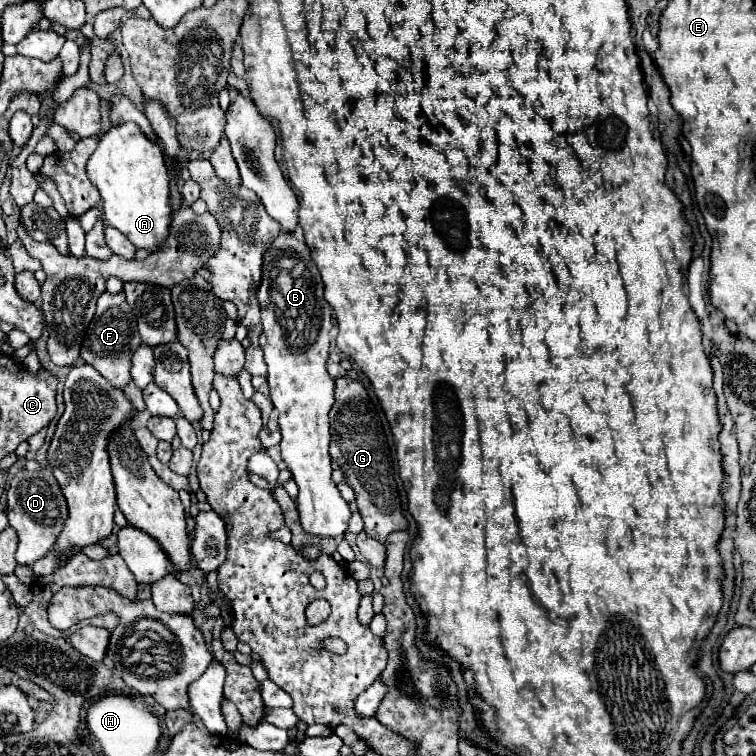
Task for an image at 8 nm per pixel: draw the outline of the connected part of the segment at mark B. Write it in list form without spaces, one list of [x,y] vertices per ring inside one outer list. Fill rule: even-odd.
[[[279,233],[275,243],[267,249],[263,255],[263,279],[257,289],[257,299],[261,303],[261,349],[265,353],[265,363],[269,367],[267,371],[267,383],[271,387],[271,401],[273,407],[279,411],[279,429],[281,429],[281,457],[287,463],[289,471],[293,473],[295,483],[299,485],[299,497],[297,497],[297,509],[301,517],[301,525],[307,533],[321,535],[321,537],[339,537],[347,531],[347,523],[351,517],[349,503],[341,497],[335,481],[331,479],[333,467],[329,457],[329,443],[331,443],[331,431],[329,431],[329,411],[335,401],[335,379],[327,373],[327,359],[329,359],[329,343],[331,343],[331,313],[333,309],[323,299],[323,283],[319,277],[319,271],[309,255],[309,249],[303,241],[299,241],[295,235]]]

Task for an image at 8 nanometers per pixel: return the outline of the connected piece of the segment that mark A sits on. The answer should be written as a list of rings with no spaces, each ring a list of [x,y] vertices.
[[[135,123],[113,125],[99,137],[97,149],[87,163],[89,181],[97,187],[103,203],[103,219],[119,229],[133,245],[155,251],[169,229],[169,175],[161,147],[151,143]]]

